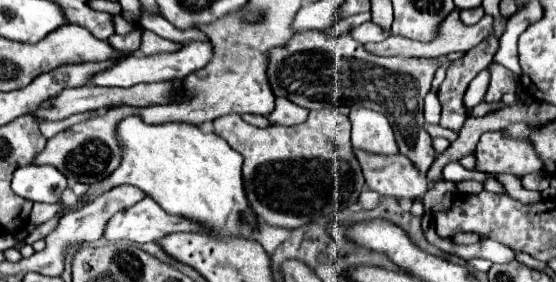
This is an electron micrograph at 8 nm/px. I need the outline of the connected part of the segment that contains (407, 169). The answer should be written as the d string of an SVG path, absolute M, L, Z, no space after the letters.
M356 152L356 156L370 190L396 200L420 200L428 192L426 174L418 172L406 156L372 156L366 152Z

